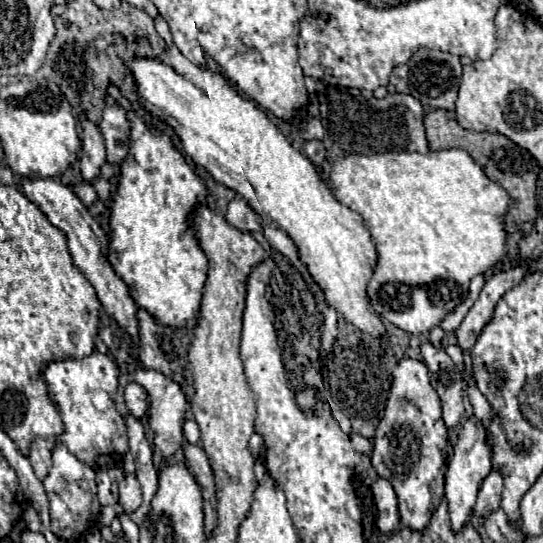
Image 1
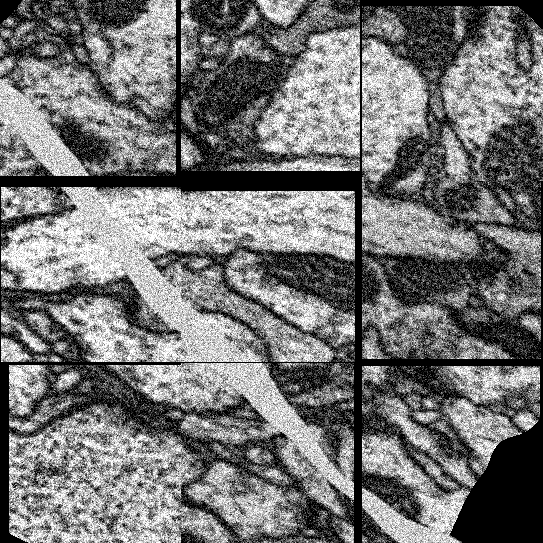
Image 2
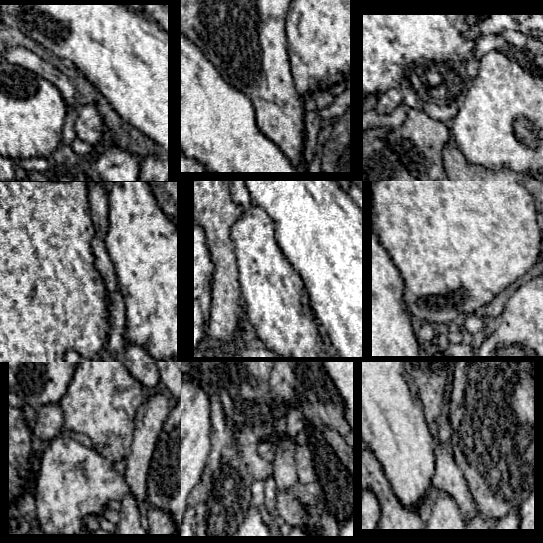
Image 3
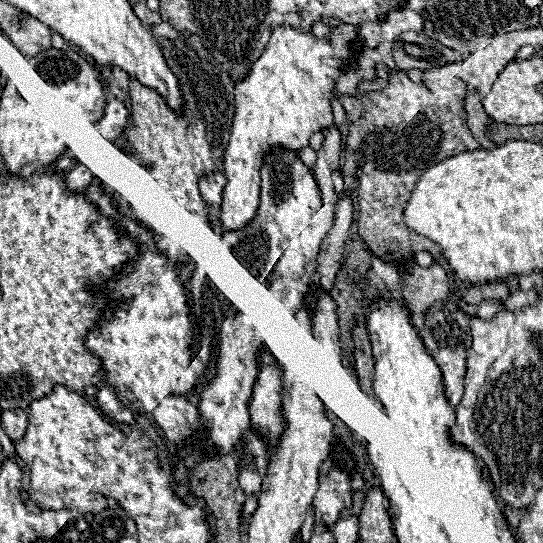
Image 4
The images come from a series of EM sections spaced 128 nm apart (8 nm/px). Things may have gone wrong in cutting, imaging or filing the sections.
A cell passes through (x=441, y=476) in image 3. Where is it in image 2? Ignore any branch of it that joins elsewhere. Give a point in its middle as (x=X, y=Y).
(x=529, y=282)

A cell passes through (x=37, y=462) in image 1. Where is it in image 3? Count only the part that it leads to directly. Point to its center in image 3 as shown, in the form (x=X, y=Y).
(x=50, y=418)

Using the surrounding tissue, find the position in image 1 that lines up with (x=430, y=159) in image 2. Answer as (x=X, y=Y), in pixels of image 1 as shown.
(x=450, y=309)

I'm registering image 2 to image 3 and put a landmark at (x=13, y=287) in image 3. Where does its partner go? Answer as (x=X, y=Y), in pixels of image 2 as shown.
(x=124, y=492)

